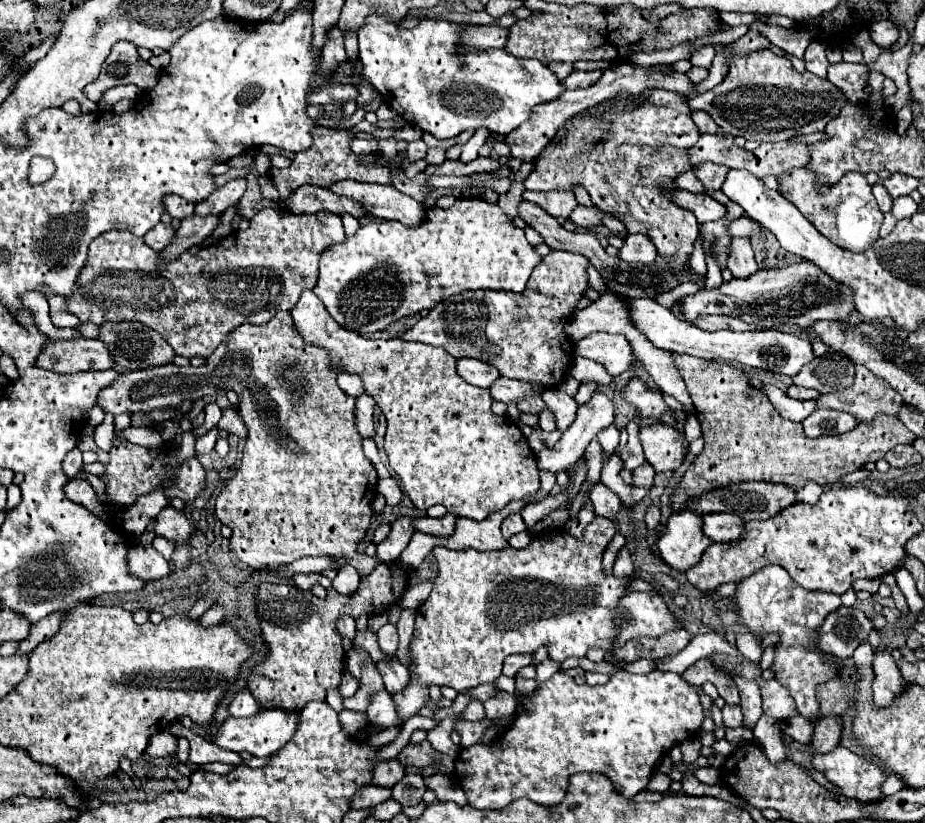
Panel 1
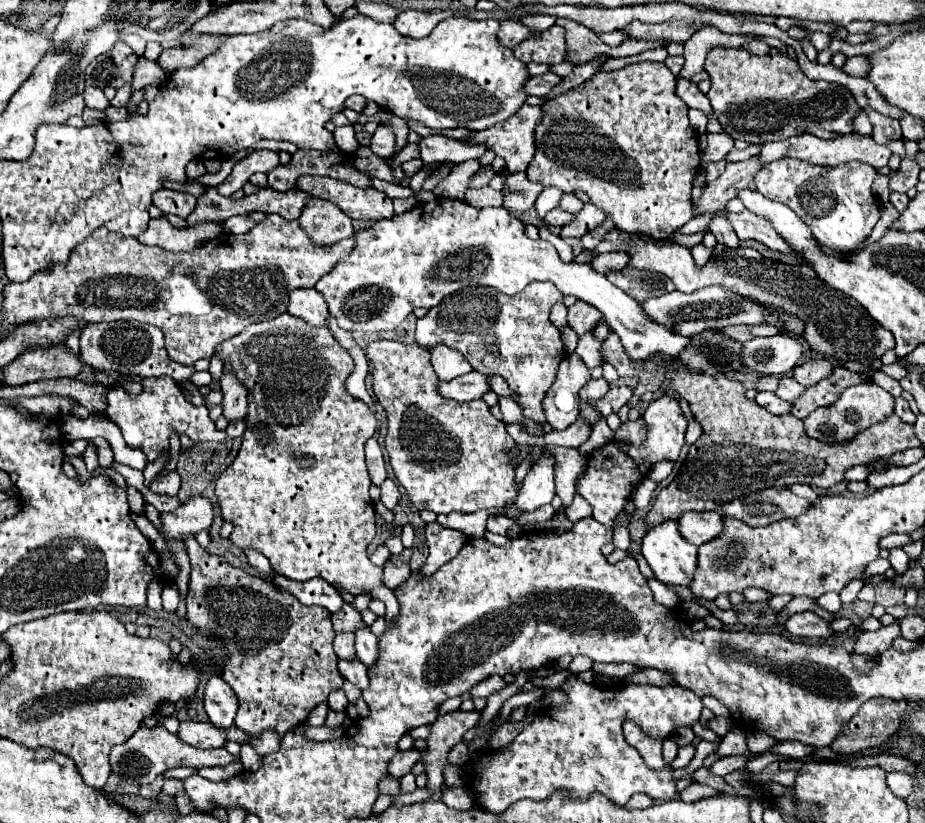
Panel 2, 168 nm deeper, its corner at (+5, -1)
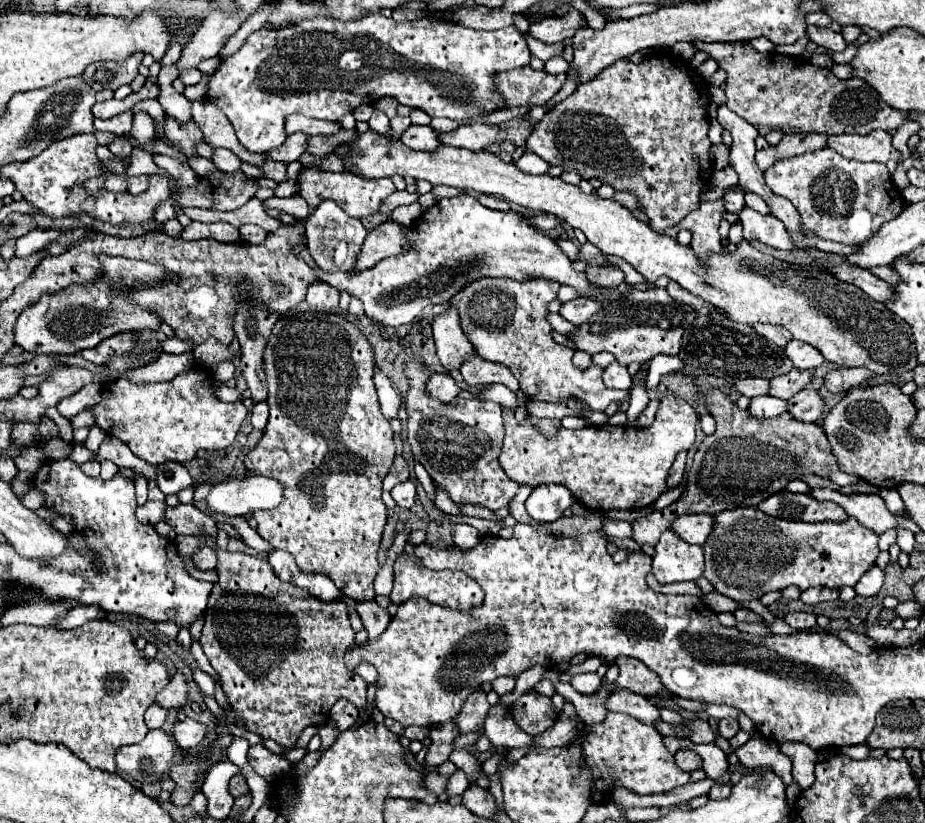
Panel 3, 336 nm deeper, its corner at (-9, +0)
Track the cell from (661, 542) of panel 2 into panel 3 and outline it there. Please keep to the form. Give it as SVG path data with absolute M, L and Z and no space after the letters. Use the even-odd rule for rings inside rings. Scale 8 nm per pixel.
M666 529L654 549L652 573L658 583L694 581L702 577L704 551L700 545L684 543L672 529Z

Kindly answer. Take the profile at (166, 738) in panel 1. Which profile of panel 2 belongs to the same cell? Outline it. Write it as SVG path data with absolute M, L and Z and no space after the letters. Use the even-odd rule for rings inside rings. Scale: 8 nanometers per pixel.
M140 726L130 740L126 740L120 746L114 746L110 750L110 768L114 774L118 774L124 782L134 786L144 786L154 782L156 776L164 774L170 768L188 766L188 768L202 768L202 766L226 766L232 762L240 762L240 756L228 754L224 748L212 748L212 750L200 750L192 748L184 742L180 742L178 736L170 734L164 726Z

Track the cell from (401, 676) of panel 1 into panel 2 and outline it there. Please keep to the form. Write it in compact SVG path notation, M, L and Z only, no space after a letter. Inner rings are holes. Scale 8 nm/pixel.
M368 626L358 628L354 634L356 634L356 642L354 642L356 654L370 668L376 662L376 642L378 642L378 638L370 632Z

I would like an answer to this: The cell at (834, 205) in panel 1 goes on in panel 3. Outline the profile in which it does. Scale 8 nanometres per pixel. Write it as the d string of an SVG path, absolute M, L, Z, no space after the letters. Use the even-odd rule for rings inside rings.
M828 147L776 161L768 167L764 179L776 195L792 201L800 211L804 229L844 245L858 247L866 243L882 223L900 215L904 203L902 193L896 189L884 163L850 161Z

